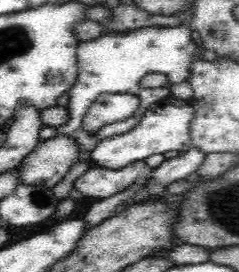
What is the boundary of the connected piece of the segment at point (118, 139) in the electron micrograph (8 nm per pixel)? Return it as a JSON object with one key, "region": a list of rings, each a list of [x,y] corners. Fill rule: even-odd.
{"region":[[[169,96],[153,103],[131,130],[95,142],[89,160],[95,167],[119,170],[134,162],[144,161],[153,154],[165,154],[169,150],[187,151],[192,146],[189,129],[193,117],[194,110],[189,100]]]}

